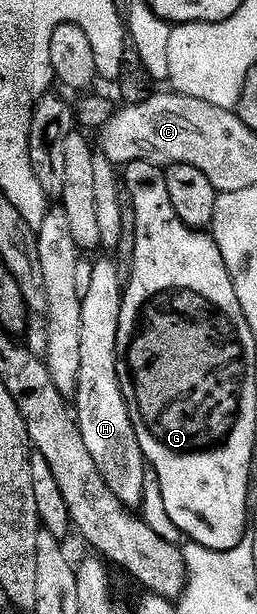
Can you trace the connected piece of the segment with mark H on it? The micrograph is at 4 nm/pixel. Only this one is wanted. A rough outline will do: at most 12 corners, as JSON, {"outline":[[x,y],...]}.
{"outline":[[95,260],[81,291],[75,422],[124,507],[147,464],[117,376],[122,290]]}

